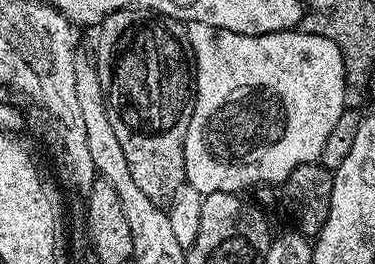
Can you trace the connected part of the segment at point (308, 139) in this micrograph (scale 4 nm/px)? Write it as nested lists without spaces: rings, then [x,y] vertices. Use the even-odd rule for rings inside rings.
[[[198,21],[188,22],[189,42],[193,48],[193,64],[195,66],[195,96],[193,98],[193,114],[191,115],[191,127],[187,127],[187,139],[185,140],[185,179],[189,186],[199,194],[207,193],[235,193],[240,194],[241,189],[252,190],[254,187],[277,187],[289,180],[291,171],[295,171],[295,167],[300,165],[314,164],[320,158],[323,151],[323,143],[327,143],[327,135],[331,135],[331,131],[335,127],[335,123],[339,123],[339,115],[343,115],[343,111],[347,107],[347,86],[345,83],[345,64],[343,63],[343,55],[339,51],[339,47],[335,47],[335,43],[331,43],[331,39],[327,39],[318,33],[307,33],[300,28],[288,29],[287,31],[279,31],[278,33],[268,33],[267,35],[243,35],[235,31],[227,31],[219,27],[211,27],[207,23],[199,23]]]

